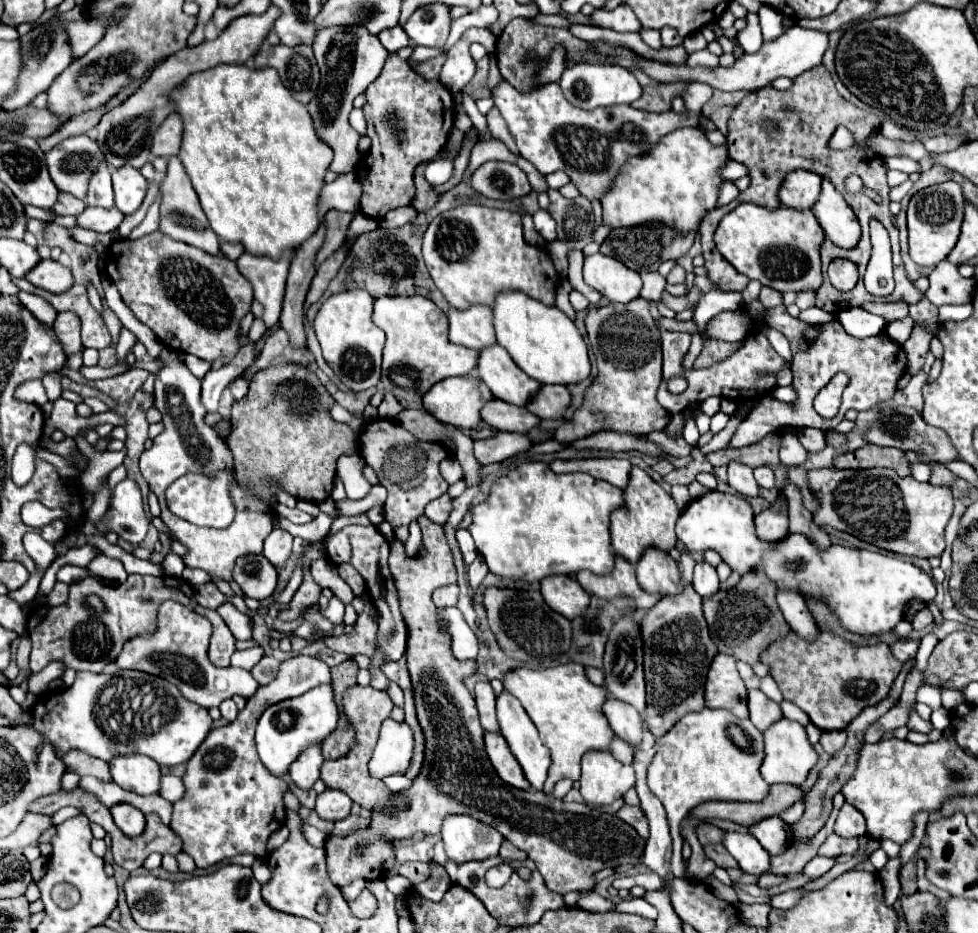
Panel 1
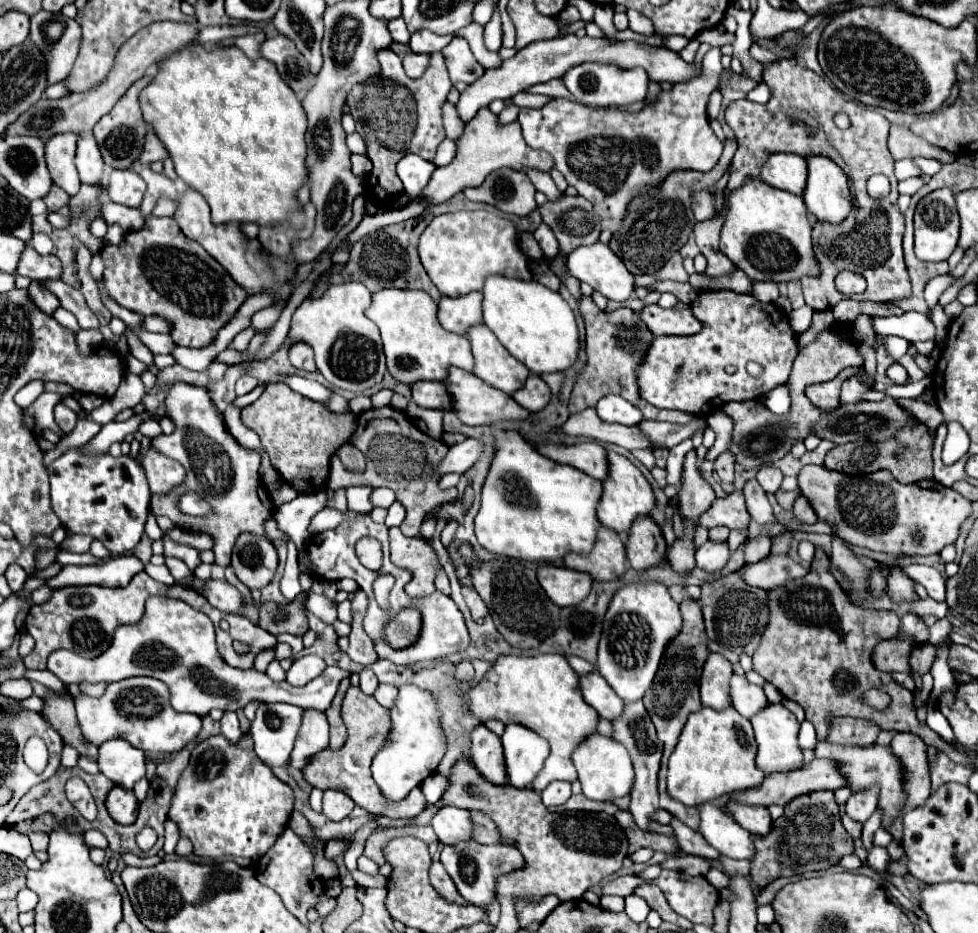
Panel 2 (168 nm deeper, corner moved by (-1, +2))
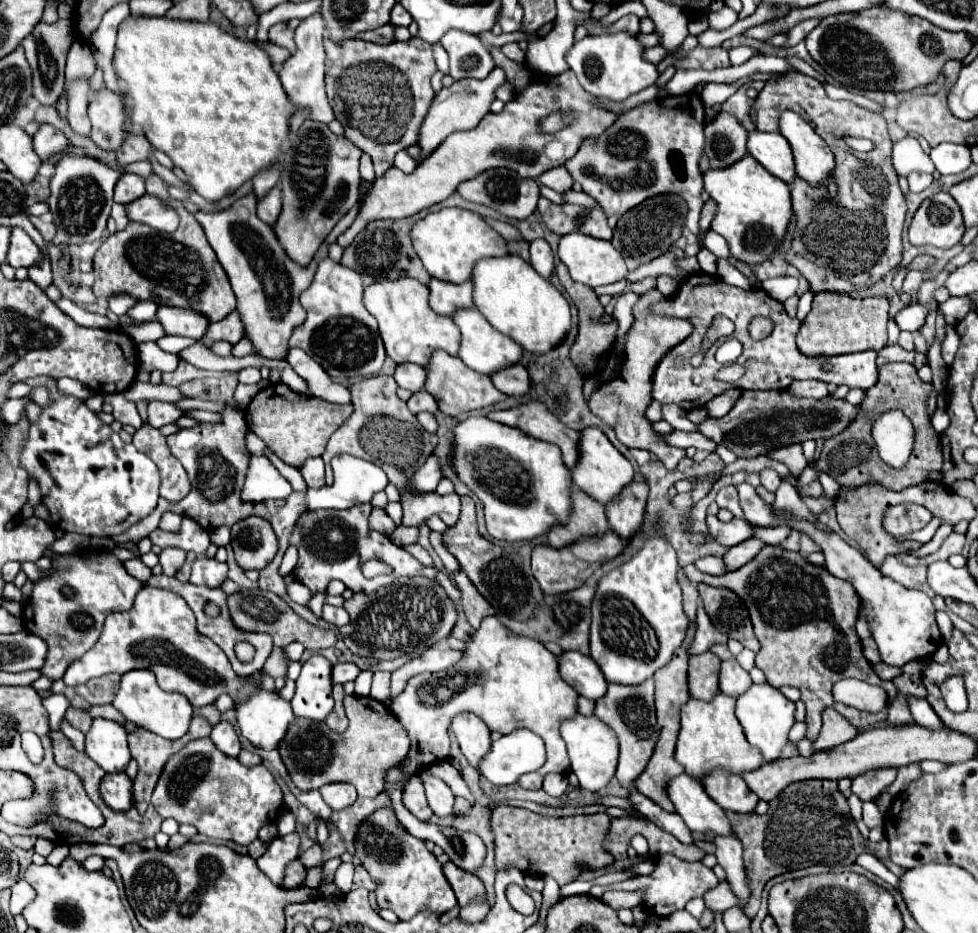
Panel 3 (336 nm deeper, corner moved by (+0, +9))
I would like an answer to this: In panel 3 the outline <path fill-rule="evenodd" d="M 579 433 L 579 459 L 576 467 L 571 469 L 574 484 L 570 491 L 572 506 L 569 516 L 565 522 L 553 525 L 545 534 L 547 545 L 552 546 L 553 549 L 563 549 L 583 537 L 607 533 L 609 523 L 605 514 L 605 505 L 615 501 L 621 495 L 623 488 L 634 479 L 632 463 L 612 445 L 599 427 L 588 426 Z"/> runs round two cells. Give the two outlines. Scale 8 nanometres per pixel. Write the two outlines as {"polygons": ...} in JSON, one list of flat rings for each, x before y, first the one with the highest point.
{"polygons":[[[588,426,579,433,579,459,576,467,571,469,572,481,577,489,588,494,595,501,608,505,610,501,615,501,621,495,625,486,633,482,633,465,612,445,599,427]],[[574,484,571,486,570,501,572,506,565,522,553,525,545,534,547,545,553,549,563,549,583,537,599,536,609,529,605,504,595,501]]]}

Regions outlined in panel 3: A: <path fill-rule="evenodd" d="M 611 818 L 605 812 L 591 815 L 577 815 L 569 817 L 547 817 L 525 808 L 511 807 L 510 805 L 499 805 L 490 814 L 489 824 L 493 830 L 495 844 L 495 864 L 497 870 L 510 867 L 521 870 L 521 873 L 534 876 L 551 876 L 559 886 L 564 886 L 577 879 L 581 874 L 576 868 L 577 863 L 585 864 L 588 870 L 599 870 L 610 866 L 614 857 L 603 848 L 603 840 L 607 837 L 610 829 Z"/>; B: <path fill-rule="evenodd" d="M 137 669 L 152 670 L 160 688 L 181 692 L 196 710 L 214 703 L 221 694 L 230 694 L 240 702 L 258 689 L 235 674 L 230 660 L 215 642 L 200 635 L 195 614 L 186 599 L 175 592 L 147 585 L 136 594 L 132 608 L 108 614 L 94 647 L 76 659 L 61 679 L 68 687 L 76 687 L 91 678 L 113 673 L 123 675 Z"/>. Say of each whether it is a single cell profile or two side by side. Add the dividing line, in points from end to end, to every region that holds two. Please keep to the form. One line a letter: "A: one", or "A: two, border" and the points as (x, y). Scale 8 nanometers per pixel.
A: one
B: one

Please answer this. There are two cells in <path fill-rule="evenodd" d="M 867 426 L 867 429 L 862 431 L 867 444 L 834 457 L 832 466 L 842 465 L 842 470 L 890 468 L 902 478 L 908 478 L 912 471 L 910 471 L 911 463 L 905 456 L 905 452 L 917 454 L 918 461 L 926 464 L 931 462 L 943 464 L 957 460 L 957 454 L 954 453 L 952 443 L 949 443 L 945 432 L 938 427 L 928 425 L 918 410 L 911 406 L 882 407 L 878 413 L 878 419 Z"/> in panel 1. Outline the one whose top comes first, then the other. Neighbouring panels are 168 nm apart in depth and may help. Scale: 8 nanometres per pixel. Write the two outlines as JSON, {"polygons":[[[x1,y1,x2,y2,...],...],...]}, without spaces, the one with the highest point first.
{"polygons":[[[911,406,882,407,878,413,878,419,867,426,867,429,862,431,867,444,894,447,901,449,901,451,917,454,918,461,926,464,931,462,943,464,957,460,957,454,954,453,952,443,949,443,945,432,938,427,928,425,918,410]],[[874,444,859,446,859,449,834,457,833,465,842,465,842,470,890,468,902,478,908,478,912,474,911,463,905,456,905,451]]]}

